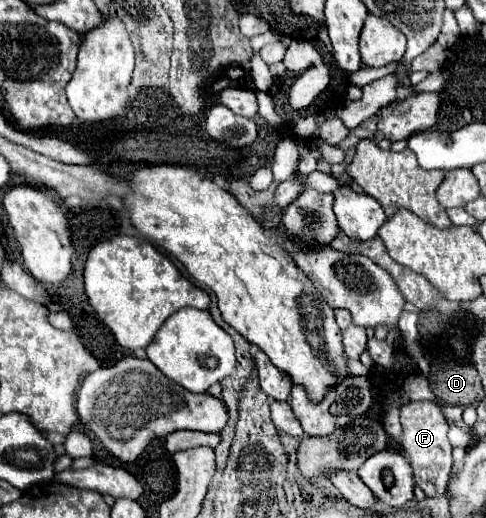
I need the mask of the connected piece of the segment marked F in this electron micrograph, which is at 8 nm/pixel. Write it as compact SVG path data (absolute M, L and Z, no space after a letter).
M410 401L402 405L400 421L402 421L400 447L414 469L416 485L426 493L426 497L444 495L452 467L452 445L448 441L448 423L442 415L440 405L434 405L430 401Z

